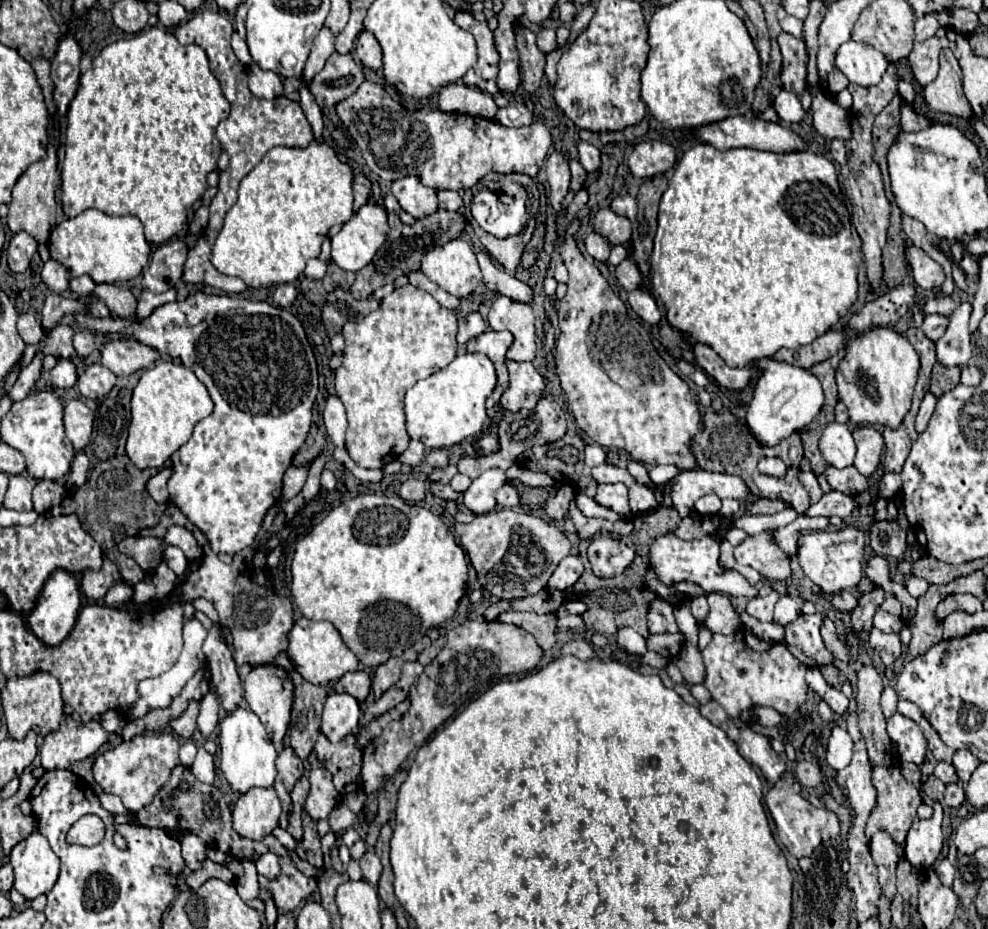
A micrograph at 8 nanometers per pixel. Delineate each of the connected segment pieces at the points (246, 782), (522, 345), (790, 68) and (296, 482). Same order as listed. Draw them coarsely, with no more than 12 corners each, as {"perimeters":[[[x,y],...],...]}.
{"perimeters":[[[244,705],[220,719],[220,771],[238,793],[270,787],[276,749]],[[496,297],[488,313],[494,331],[510,331],[506,353],[532,361],[534,311],[528,303]],[[778,35],[784,89],[796,93],[808,111],[812,103],[806,83],[804,41]],[[308,465],[290,467],[284,475],[282,499],[300,493]]]}

